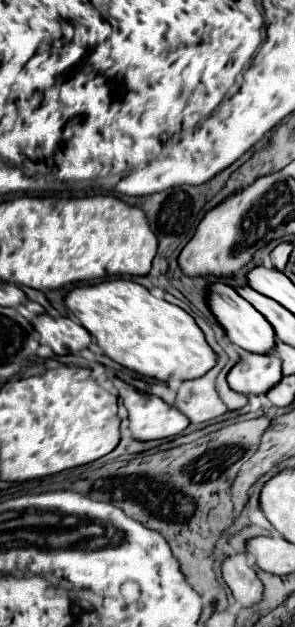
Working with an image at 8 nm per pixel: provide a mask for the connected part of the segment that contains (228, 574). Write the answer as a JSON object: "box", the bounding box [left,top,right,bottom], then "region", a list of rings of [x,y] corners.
{"box":[222,555,264,607],"region":[[[232,555],[222,565],[222,577],[230,587],[234,599],[244,607],[254,607],[264,597],[264,585],[256,573],[246,563],[246,555]]]}

